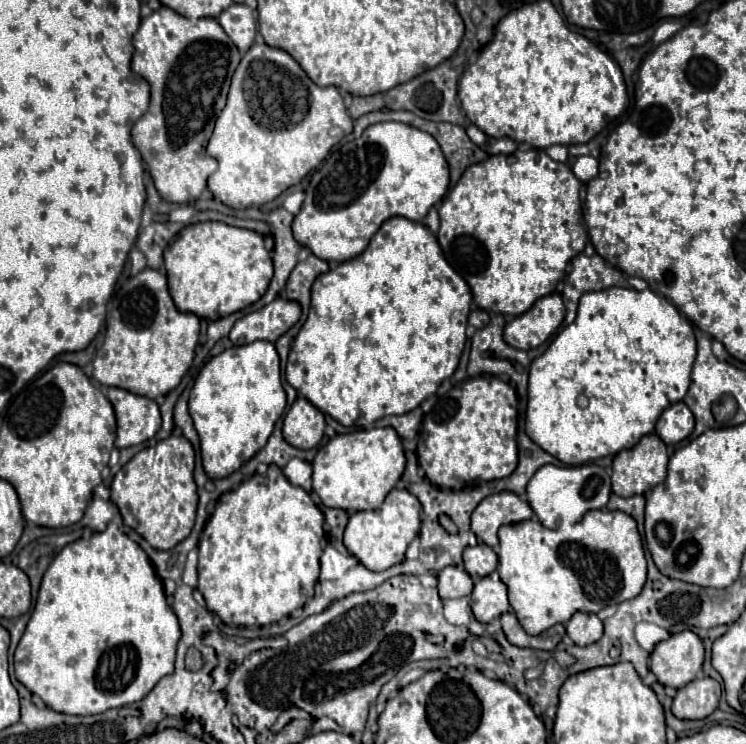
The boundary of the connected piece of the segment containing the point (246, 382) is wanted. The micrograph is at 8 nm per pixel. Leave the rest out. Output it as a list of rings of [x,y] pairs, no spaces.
[[[258,340],[246,346],[234,346],[208,360],[194,382],[188,402],[188,412],[200,436],[206,476],[220,480],[246,464],[264,448],[284,408],[286,392],[280,380],[280,358],[272,342]]]

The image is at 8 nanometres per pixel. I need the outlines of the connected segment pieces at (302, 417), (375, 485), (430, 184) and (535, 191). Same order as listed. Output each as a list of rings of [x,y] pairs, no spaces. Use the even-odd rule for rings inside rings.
[[[298,396],[298,400],[284,416],[282,434],[284,440],[294,448],[310,450],[320,444],[324,436],[324,426],[324,414],[318,408],[314,408],[304,396]]]
[[[370,428],[352,434],[338,434],[318,450],[312,462],[312,490],[328,508],[342,508],[346,512],[376,510],[400,480],[404,466],[404,450],[394,428]]]
[[[402,122],[372,124],[358,140],[334,148],[312,174],[302,210],[292,224],[294,238],[320,260],[346,262],[366,250],[384,220],[404,216],[422,222],[446,190],[446,160],[428,132]]]
[[[516,150],[512,154],[496,154],[490,156],[478,164],[472,164],[470,168],[466,168],[466,172],[462,174],[462,178],[458,180],[456,188],[452,188],[448,192],[448,196],[442,200],[440,206],[440,230],[438,230],[438,242],[442,246],[442,252],[448,260],[448,264],[468,282],[474,302],[482,308],[482,310],[490,310],[490,312],[498,312],[498,314],[510,314],[510,316],[520,316],[522,312],[526,312],[538,298],[550,294],[556,290],[558,282],[562,280],[566,266],[572,262],[574,256],[582,254],[586,242],[588,242],[588,232],[582,220],[582,200],[580,200],[580,180],[574,176],[574,172],[570,170],[568,164],[562,162],[554,162],[544,150]]]

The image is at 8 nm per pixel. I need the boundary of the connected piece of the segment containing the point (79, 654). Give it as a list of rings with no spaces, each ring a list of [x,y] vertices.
[[[114,524],[90,540],[68,544],[44,572],[34,612],[14,652],[14,676],[60,714],[92,716],[142,700],[162,676],[174,672],[180,626],[146,552]]]

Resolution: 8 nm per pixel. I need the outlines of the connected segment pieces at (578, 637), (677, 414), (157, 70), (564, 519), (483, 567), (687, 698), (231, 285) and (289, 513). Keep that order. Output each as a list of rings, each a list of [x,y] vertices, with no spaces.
[[[576,612],[566,624],[566,634],[572,638],[576,646],[594,644],[602,638],[602,632],[602,620],[596,614],[588,612]]]
[[[676,402],[662,412],[656,422],[656,434],[666,444],[678,444],[680,440],[688,438],[694,430],[694,416],[684,402]]]
[[[166,6],[142,20],[138,32],[134,34],[134,48],[132,70],[150,84],[152,98],[148,112],[132,126],[132,142],[148,164],[148,172],[162,200],[174,204],[198,200],[206,188],[208,176],[218,168],[218,162],[206,156],[204,148],[212,136],[218,114],[226,106],[230,80],[234,68],[240,64],[240,52],[214,18],[186,18]]]
[[[596,464],[582,466],[542,466],[526,486],[528,504],[546,528],[558,528],[560,524],[576,524],[590,510],[600,510],[608,504],[612,494],[610,476],[604,468]]]
[[[480,542],[474,548],[464,550],[464,568],[474,580],[490,576],[496,570],[496,566],[498,566],[498,556],[490,546]]]
[[[712,678],[694,680],[688,686],[680,688],[674,702],[672,714],[684,720],[700,720],[710,716],[718,708],[722,686]]]
[[[198,222],[186,226],[166,248],[164,266],[170,294],[180,312],[220,320],[248,308],[264,296],[272,280],[272,258],[260,234],[224,222]]]
[[[268,466],[268,474],[266,476],[260,476],[260,474],[254,474],[252,478],[248,478],[246,482],[240,484],[240,488],[224,494],[202,536],[200,536],[200,542],[198,542],[198,576],[200,576],[200,582],[198,582],[198,592],[204,596],[206,600],[206,608],[214,614],[220,616],[220,620],[224,624],[234,624],[234,626],[266,626],[266,624],[274,624],[286,616],[290,616],[296,608],[302,608],[312,596],[314,596],[314,584],[318,582],[318,574],[320,574],[320,556],[322,556],[322,550],[324,550],[324,530],[322,530],[322,524],[324,524],[324,516],[322,512],[316,508],[316,504],[312,502],[310,494],[294,484],[290,484],[286,480],[286,476],[282,474],[282,470],[278,466]]]

